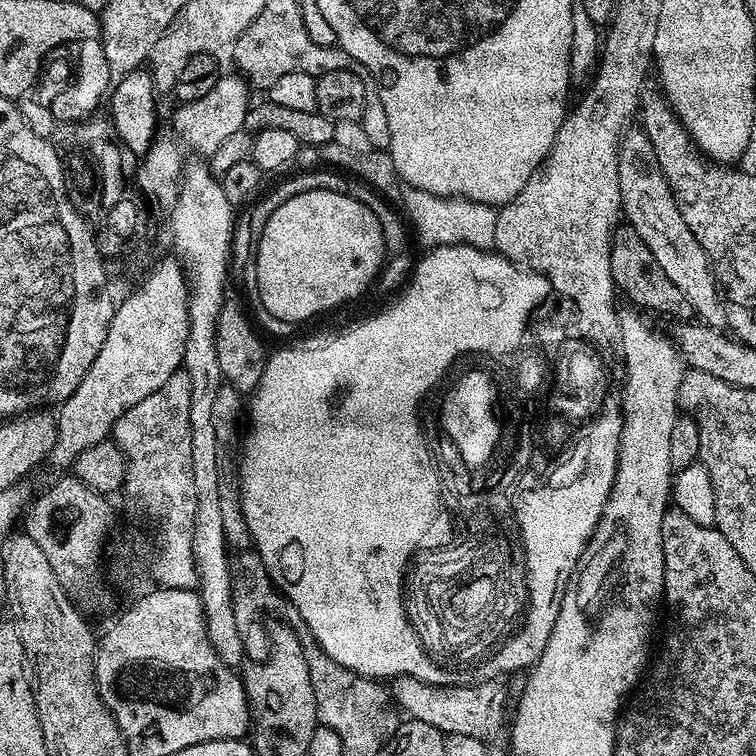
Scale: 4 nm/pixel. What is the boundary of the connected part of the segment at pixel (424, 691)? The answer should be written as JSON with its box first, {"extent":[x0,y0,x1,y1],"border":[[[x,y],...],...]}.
{"extent":[390,676,505,741],"border":[[[397,676],[391,681],[390,691],[395,703],[399,705],[411,719],[418,722],[427,722],[429,726],[434,726],[439,732],[445,734],[466,734],[475,740],[491,741],[491,736],[496,736],[500,732],[500,727],[505,727],[504,708],[500,705],[500,700],[496,696],[480,696],[479,687],[476,686],[445,686],[439,684],[427,684],[413,676]]]}

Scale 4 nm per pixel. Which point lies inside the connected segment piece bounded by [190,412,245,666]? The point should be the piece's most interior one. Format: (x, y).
(214, 589)

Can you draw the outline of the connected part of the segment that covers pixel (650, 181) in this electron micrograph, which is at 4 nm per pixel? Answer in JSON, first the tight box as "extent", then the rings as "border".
{"extent":[618,127,728,330],"border":[[[629,127],[621,135],[618,154],[618,190],[620,206],[627,227],[632,228],[650,246],[650,254],[658,258],[658,266],[666,270],[666,278],[682,290],[682,294],[692,306],[693,313],[711,328],[724,330],[728,328],[728,319],[724,309],[724,301],[720,299],[720,290],[716,286],[716,275],[712,273],[712,263],[708,261],[706,250],[694,238],[690,226],[686,226],[686,218],[676,205],[674,194],[666,182],[666,174],[662,174],[662,166],[658,166],[658,158],[654,154],[654,146],[650,146],[650,138],[643,127]]]}

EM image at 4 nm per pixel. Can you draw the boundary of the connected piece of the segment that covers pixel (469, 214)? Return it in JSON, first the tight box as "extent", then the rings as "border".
{"extent":[401,185,497,251],"border":[[[405,185],[401,189],[402,202],[407,221],[414,226],[413,235],[426,250],[435,250],[442,245],[466,244],[484,251],[493,249],[494,231],[497,226],[497,209],[493,205],[476,203],[460,197],[432,195],[428,191]]]}

